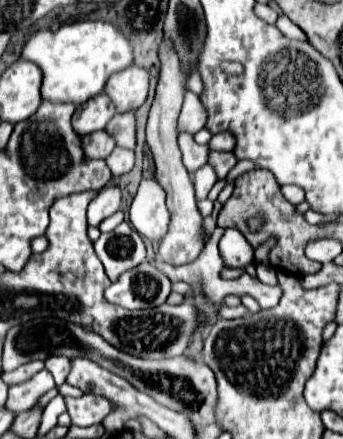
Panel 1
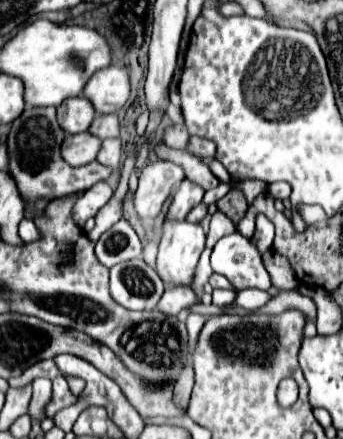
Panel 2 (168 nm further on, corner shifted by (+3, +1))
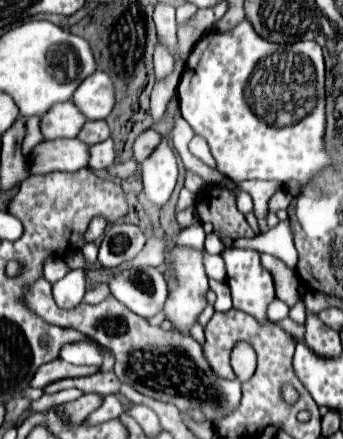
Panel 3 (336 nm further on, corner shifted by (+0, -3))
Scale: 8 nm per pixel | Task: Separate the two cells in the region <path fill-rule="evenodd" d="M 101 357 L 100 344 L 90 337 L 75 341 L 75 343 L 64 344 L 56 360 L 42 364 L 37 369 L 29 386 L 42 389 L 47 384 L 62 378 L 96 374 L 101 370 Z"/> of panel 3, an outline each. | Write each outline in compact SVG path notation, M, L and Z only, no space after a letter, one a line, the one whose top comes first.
M90 337L64 344L58 357L75 365L101 365L102 363L100 344Z
M57 357L56 360L42 364L40 368L37 369L37 373L33 375L29 386L35 389L42 389L45 388L47 384L56 382L56 380L90 376L99 372L99 370L101 370L100 365L75 365L67 363L65 360Z

